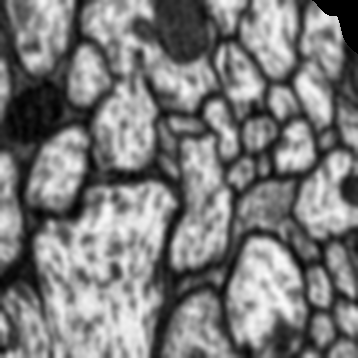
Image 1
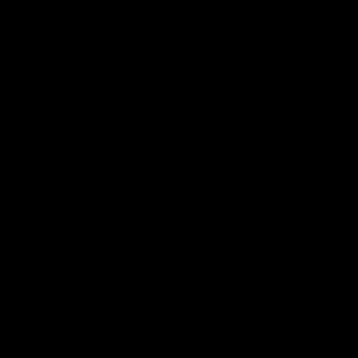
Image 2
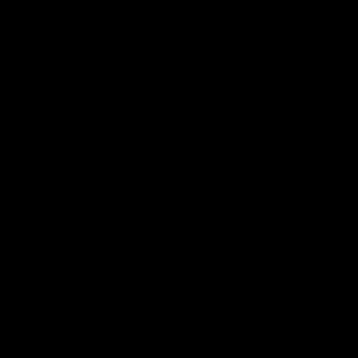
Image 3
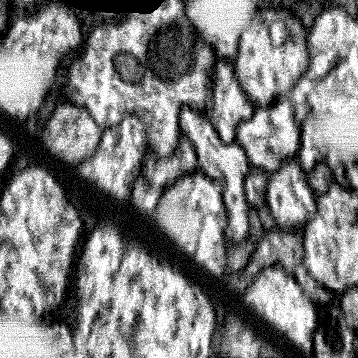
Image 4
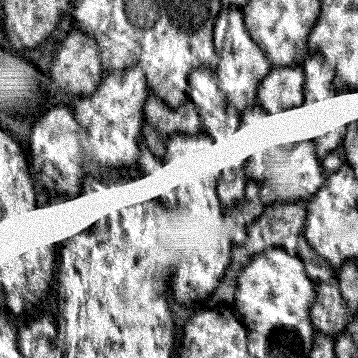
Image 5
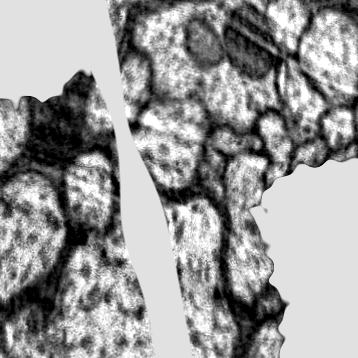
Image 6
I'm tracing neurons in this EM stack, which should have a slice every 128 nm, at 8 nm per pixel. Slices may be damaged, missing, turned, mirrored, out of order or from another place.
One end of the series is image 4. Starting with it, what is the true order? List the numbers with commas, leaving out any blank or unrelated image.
4, 5, 6, 1

